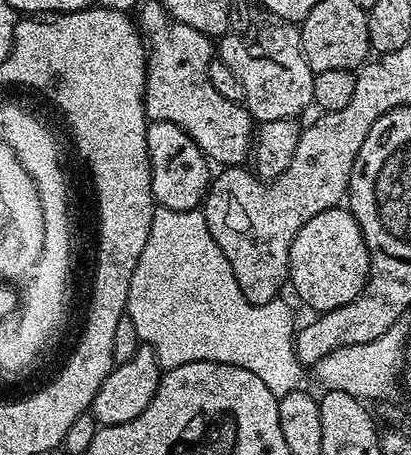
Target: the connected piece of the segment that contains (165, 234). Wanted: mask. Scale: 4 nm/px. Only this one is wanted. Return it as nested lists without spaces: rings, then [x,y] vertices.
[[[157,207],[153,211],[150,234],[146,238],[146,246],[138,258],[138,266],[134,270],[132,281],[130,282],[126,315],[134,322],[134,328],[138,330],[141,341],[156,353],[156,361],[159,362],[161,369],[177,368],[186,362],[213,360],[219,364],[236,364],[239,368],[245,368],[254,374],[258,374],[258,378],[262,378],[262,382],[266,382],[266,386],[270,386],[270,390],[277,398],[286,395],[288,392],[297,391],[298,384],[296,384],[296,379],[300,376],[302,365],[300,359],[296,356],[294,328],[292,330],[292,312],[282,301],[283,299],[277,298],[268,304],[252,304],[244,297],[242,290],[238,286],[238,282],[234,278],[234,274],[230,270],[230,262],[222,254],[222,250],[216,245],[214,238],[210,234],[203,211],[189,210],[187,212],[175,212],[169,208],[162,207]]]

